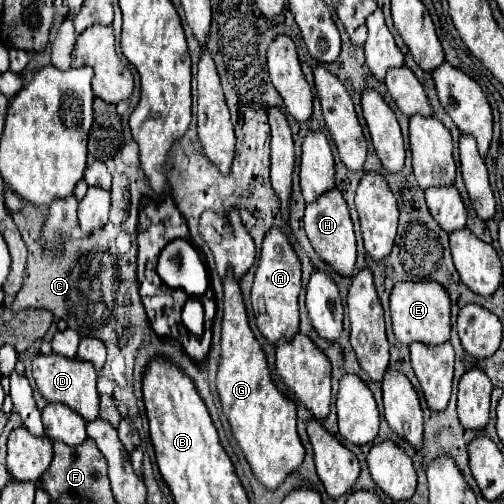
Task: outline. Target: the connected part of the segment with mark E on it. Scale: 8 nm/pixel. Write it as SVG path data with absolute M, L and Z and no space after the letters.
M399 282L395 284L391 298L391 320L393 320L393 334L403 344L409 346L413 342L437 346L449 340L451 332L451 302L449 294L441 284L435 282Z

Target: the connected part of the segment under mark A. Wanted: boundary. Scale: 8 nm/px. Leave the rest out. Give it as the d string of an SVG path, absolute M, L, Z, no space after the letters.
M273 228L263 240L263 252L261 252L257 272L255 272L255 282L253 282L253 292L251 292L251 304L253 304L257 330L271 346L277 346L279 340L283 338L293 340L293 336L297 336L299 332L299 306L297 306L299 292L301 292L299 258L293 252L285 234Z

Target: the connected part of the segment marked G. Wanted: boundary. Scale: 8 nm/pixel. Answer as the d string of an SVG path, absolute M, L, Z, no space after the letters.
M233 272L227 274L223 288L225 288L225 310L221 330L221 360L215 380L221 408L231 424L231 432L237 444L241 446L255 478L265 488L277 490L285 482L285 478L301 466L305 456L295 426L297 408L277 390L277 386L271 380L265 352L261 350L259 342L255 340L249 328L243 296Z

